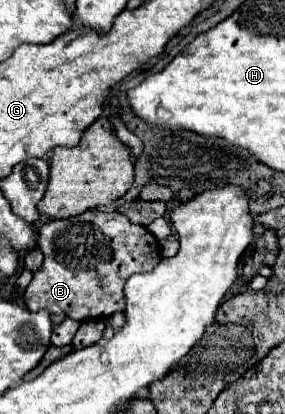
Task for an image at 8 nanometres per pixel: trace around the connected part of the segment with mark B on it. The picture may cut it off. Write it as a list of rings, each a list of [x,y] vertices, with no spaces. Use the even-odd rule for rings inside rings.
[[[88,210],[80,216],[74,216],[74,218],[68,218],[68,220],[52,220],[52,222],[46,222],[40,232],[38,232],[38,248],[42,250],[44,254],[44,262],[42,262],[42,268],[32,276],[32,282],[28,284],[26,288],[26,294],[24,294],[24,300],[26,300],[26,306],[32,310],[32,312],[38,312],[38,310],[48,310],[50,318],[54,324],[60,324],[62,322],[62,316],[70,316],[72,320],[90,320],[90,318],[108,318],[112,316],[114,312],[118,310],[124,310],[124,294],[122,294],[122,288],[126,284],[126,280],[136,274],[136,272],[146,272],[148,268],[154,268],[158,262],[160,262],[160,250],[158,250],[158,240],[140,224],[132,224],[124,214],[118,214],[118,212],[96,212],[96,210]]]

